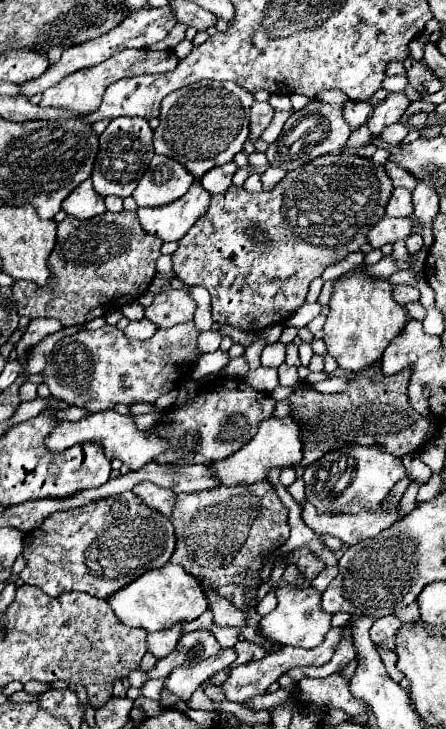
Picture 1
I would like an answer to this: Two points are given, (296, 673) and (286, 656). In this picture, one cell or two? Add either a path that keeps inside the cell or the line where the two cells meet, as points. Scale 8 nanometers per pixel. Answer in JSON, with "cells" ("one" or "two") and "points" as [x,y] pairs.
{"cells":"two","points":[[287,673],[294,667],[317,667],[328,663],[334,656],[347,629]]}

